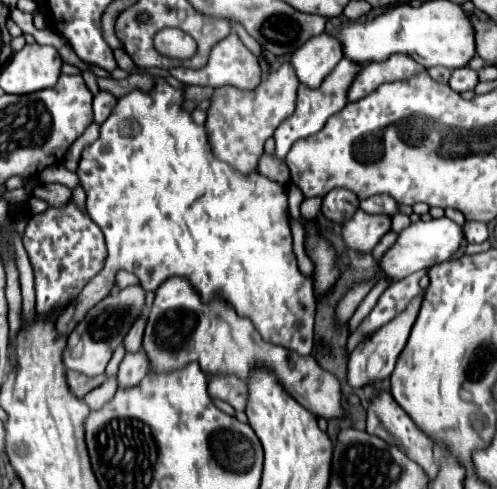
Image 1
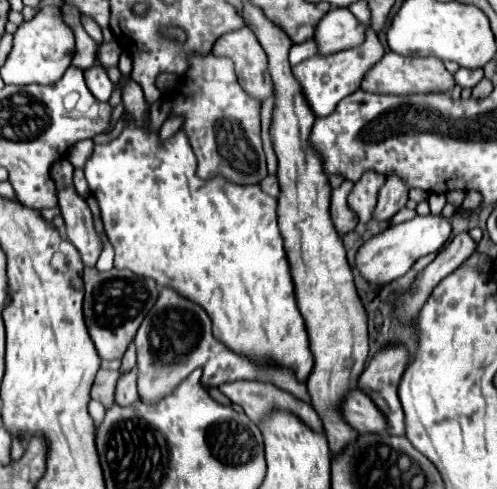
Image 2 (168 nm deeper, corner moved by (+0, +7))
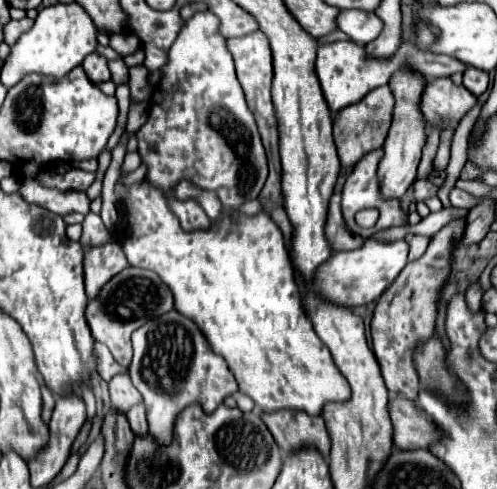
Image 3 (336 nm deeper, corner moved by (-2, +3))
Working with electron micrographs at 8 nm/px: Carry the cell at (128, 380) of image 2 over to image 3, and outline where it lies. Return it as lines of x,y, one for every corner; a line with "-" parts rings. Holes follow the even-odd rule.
138,405
134,409
130,409
128,413
128,423
132,427
132,431
138,437
144,437
148,433
148,423
146,423
146,413
144,413
144,405

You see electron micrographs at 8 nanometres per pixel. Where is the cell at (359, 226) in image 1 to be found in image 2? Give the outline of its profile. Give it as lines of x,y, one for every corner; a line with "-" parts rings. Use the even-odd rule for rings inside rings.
386,177
384,187
378,193
376,209
372,213
374,221
390,221
408,201
408,187
396,177

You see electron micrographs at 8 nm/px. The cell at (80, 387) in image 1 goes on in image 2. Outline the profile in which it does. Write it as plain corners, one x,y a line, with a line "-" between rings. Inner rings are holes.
100,369
96,373
96,379
94,379
94,385
92,385
92,397
102,401
104,407
112,405
114,403
114,387
116,387
116,377
120,373
118,371
104,371

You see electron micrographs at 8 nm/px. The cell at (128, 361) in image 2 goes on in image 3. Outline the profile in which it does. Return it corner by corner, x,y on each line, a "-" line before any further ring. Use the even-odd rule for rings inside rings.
116,375
110,381
110,411
112,413
128,413
134,405
142,403
142,395
134,389
130,375

